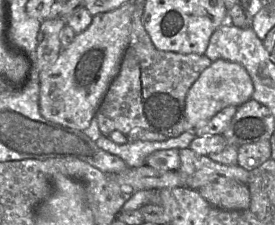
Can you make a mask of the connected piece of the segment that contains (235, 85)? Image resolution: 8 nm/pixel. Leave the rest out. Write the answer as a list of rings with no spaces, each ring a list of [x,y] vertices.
[[[218,59],[202,71],[197,80],[188,90],[185,104],[186,121],[189,130],[208,121],[227,106],[240,106],[252,99],[253,81],[247,70],[239,63]]]

